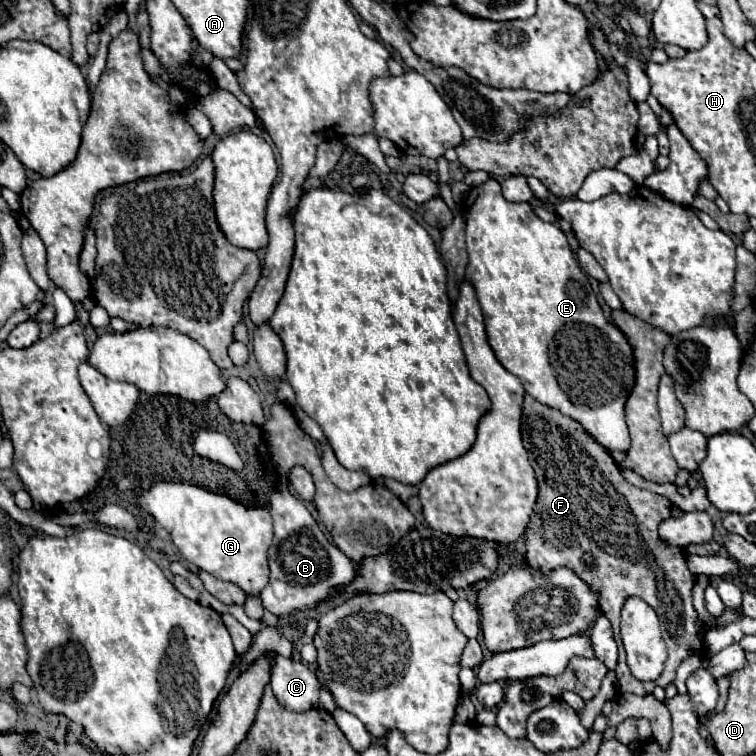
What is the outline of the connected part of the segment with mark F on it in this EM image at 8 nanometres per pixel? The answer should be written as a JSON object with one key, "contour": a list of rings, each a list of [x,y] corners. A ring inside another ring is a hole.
{"contour":[[[528,393],[524,395],[524,415],[522,415],[522,443],[528,451],[530,465],[536,473],[538,479],[538,501],[534,507],[534,515],[530,519],[530,525],[526,529],[526,559],[528,565],[540,571],[552,571],[556,567],[570,567],[574,569],[594,591],[600,593],[600,609],[612,623],[614,639],[618,643],[618,665],[616,665],[616,675],[618,675],[618,687],[622,693],[636,693],[636,695],[646,695],[652,693],[656,685],[666,687],[668,683],[674,681],[678,665],[694,653],[702,653],[702,637],[706,631],[706,625],[698,619],[694,605],[692,605],[692,587],[696,575],[690,573],[686,565],[684,551],[678,549],[676,545],[668,545],[666,541],[660,539],[658,527],[664,519],[670,517],[670,499],[650,493],[646,489],[634,487],[630,481],[622,477],[618,471],[618,465],[614,463],[610,451],[604,449],[590,433],[578,425],[572,417],[562,415],[556,409],[550,409],[538,401],[534,401]],[[584,555],[594,555],[592,563],[584,561]],[[622,595],[638,595],[642,597],[660,617],[660,627],[666,649],[668,649],[668,659],[664,665],[662,675],[656,681],[638,681],[626,661],[624,661],[624,649],[620,641],[620,605],[622,605]]]}

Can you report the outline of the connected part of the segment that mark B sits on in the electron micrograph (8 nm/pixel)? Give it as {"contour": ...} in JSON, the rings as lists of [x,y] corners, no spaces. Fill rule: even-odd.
{"contour":[[[286,479],[270,493],[268,501],[274,517],[274,541],[268,551],[272,573],[268,585],[260,593],[262,603],[274,615],[288,615],[298,609],[312,609],[326,599],[330,587],[344,585],[354,579],[352,561],[326,539],[304,503],[296,495],[292,495]]]}

